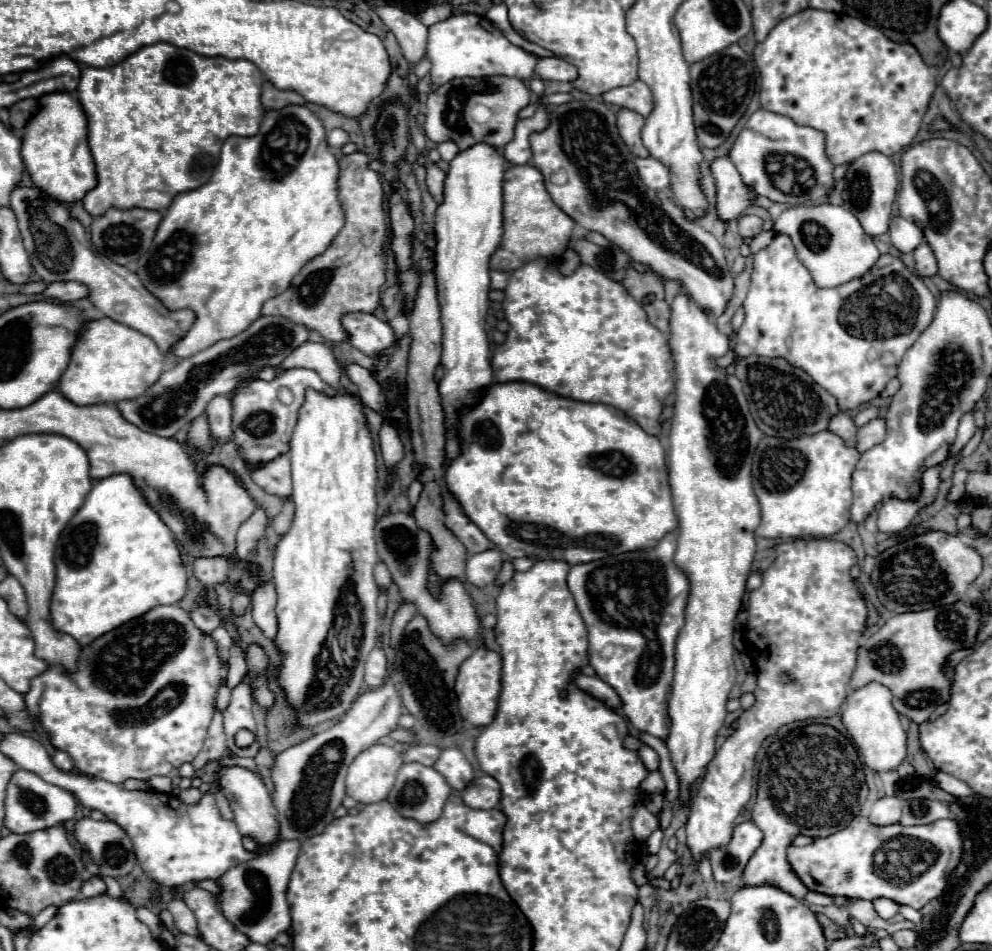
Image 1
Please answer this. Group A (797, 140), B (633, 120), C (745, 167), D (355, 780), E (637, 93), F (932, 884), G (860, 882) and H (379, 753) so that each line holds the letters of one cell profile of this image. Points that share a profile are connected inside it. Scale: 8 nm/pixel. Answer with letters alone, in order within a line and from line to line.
A C
B
D H
E
F G

